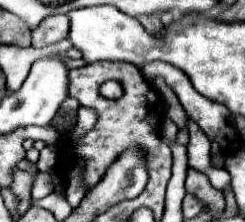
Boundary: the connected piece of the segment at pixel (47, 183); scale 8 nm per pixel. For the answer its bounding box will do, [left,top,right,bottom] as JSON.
[31,173,53,200]

